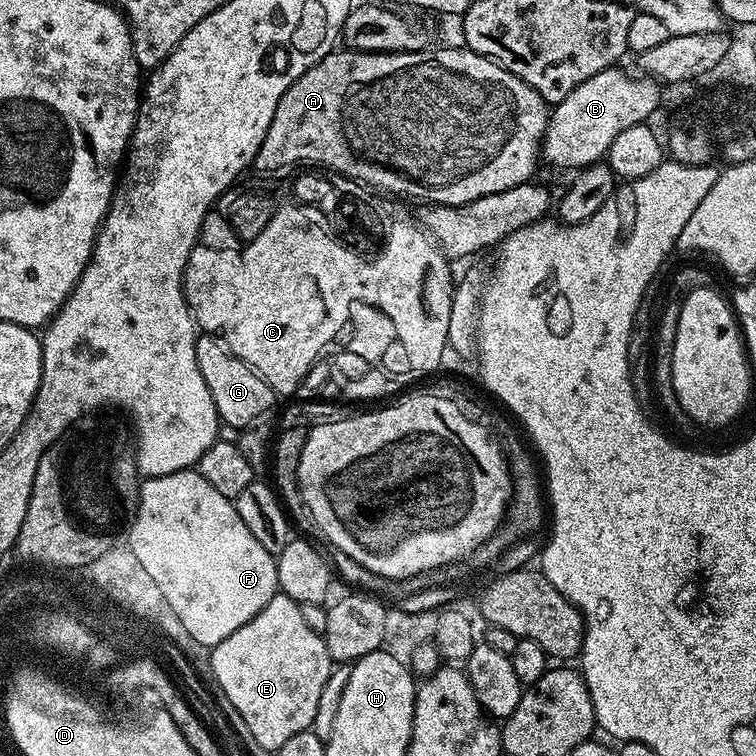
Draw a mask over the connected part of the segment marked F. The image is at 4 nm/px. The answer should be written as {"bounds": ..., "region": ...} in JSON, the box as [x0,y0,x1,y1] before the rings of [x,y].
{"bounds":[126,471,277,649],"region":[[[199,471],[171,472],[165,476],[154,476],[145,479],[139,485],[139,501],[135,505],[134,511],[136,511],[136,517],[132,520],[132,529],[126,532],[127,547],[132,547],[131,559],[145,567],[147,573],[150,574],[150,578],[154,578],[155,585],[161,590],[162,596],[170,604],[170,610],[178,616],[182,626],[186,626],[187,633],[195,641],[204,643],[208,649],[213,649],[218,642],[230,638],[230,634],[234,634],[234,630],[246,626],[246,622],[250,622],[255,618],[277,596],[276,557],[270,555],[266,550],[266,546],[262,546],[262,542],[258,542],[258,538],[254,538],[254,534],[250,534],[246,522],[242,522],[242,518],[238,514],[235,503],[229,497],[218,494],[218,490],[214,490],[214,486],[210,486],[210,482],[206,482],[206,478],[202,478]]]}

